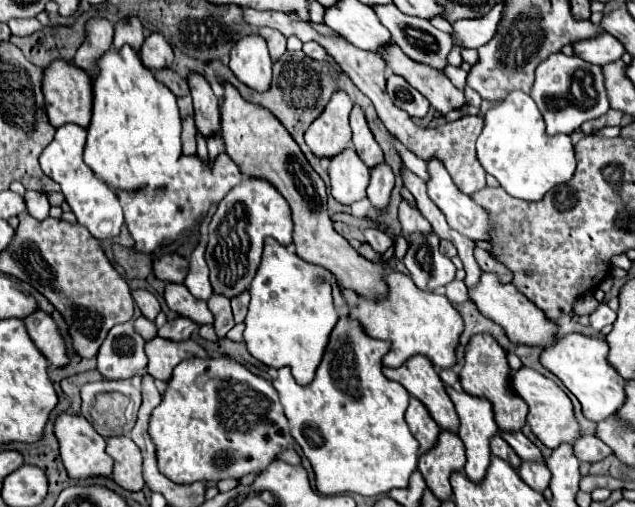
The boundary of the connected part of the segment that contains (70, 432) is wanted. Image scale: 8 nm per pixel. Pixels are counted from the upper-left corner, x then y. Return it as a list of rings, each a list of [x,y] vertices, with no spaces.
[[[60,414],[54,424],[54,434],[60,442],[60,456],[64,462],[64,468],[68,470],[68,476],[72,480],[84,480],[84,478],[110,478],[112,474],[112,458],[106,454],[106,440],[92,428],[92,424],[84,416],[74,414]]]

